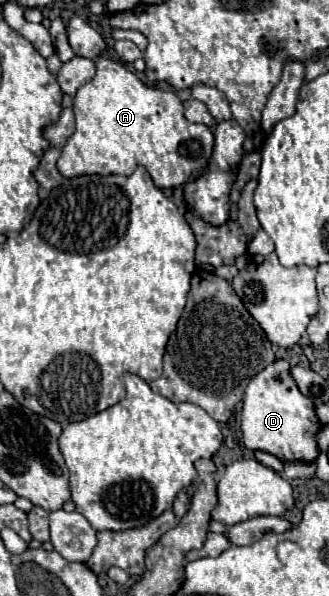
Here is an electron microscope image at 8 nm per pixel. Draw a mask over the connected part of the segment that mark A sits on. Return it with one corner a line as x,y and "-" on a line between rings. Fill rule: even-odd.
99,57
95,67
95,77
73,99
75,133
57,161
63,177
131,175
143,165
153,183
165,189
185,185
207,169
213,153
213,133
209,127
189,123
183,117
183,105
175,93
147,87
117,59

